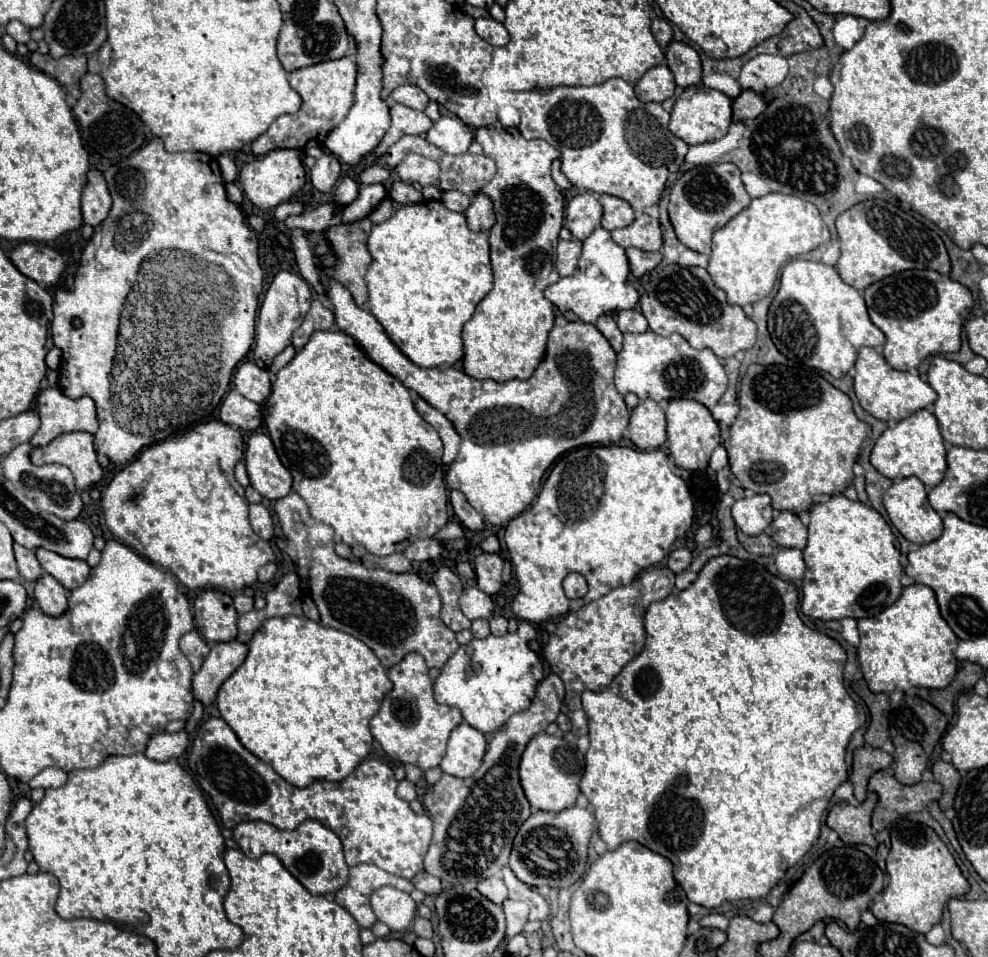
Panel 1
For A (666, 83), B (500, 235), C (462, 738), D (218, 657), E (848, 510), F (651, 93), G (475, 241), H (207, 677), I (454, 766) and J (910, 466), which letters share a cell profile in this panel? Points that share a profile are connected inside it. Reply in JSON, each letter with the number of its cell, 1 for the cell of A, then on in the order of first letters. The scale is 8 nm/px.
{"A":1,"B":2,"C":3,"D":4,"E":5,"F":1,"G":6,"H":4,"I":3,"J":7}

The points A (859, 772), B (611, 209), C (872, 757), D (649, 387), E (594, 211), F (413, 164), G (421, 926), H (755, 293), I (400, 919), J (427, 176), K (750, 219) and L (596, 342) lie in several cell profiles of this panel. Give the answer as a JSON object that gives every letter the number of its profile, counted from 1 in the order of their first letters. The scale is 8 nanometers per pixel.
{"A":1,"B":2,"C":1,"D":3,"E":4,"F":5,"G":6,"H":7,"I":8,"J":5,"K":7,"L":9}

